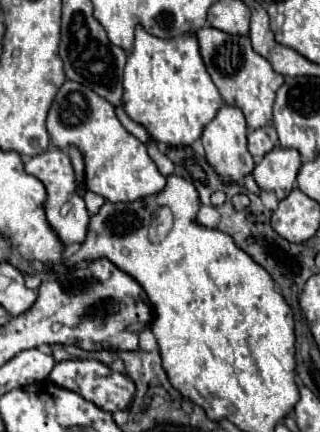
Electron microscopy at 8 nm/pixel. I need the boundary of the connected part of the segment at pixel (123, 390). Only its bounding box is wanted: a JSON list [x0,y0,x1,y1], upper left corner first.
[49,359,135,413]

